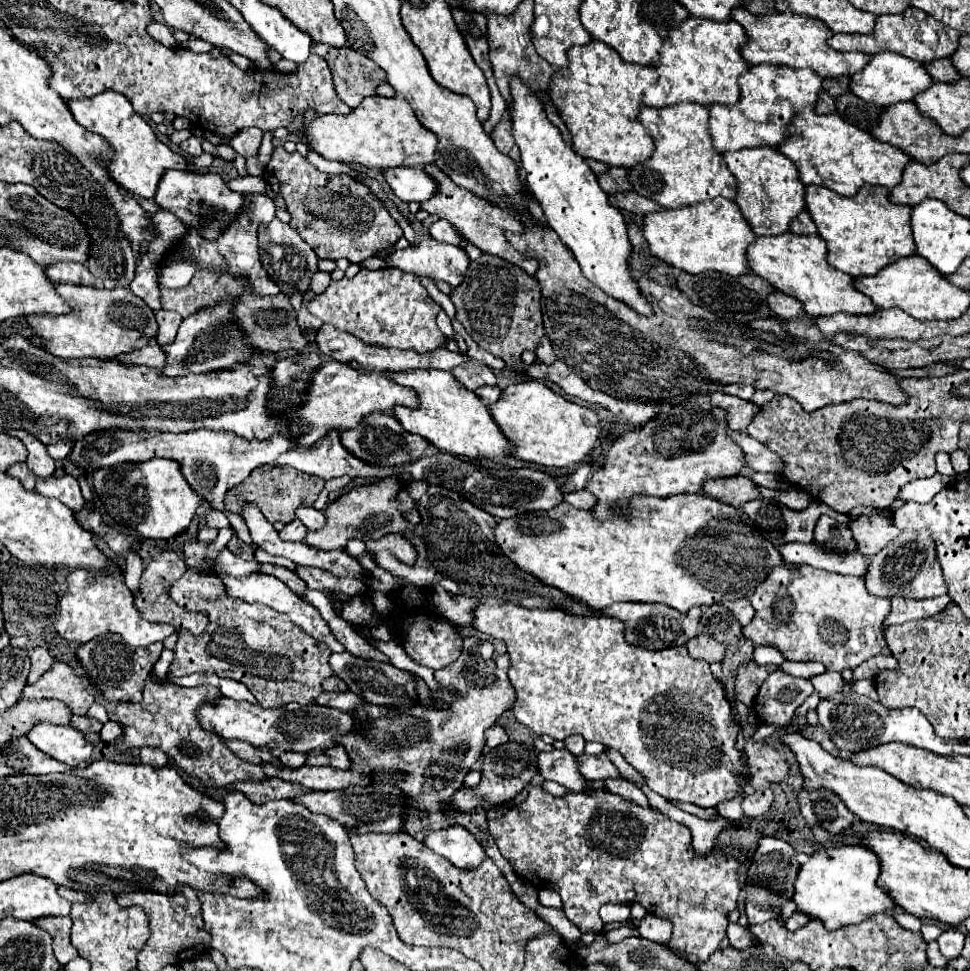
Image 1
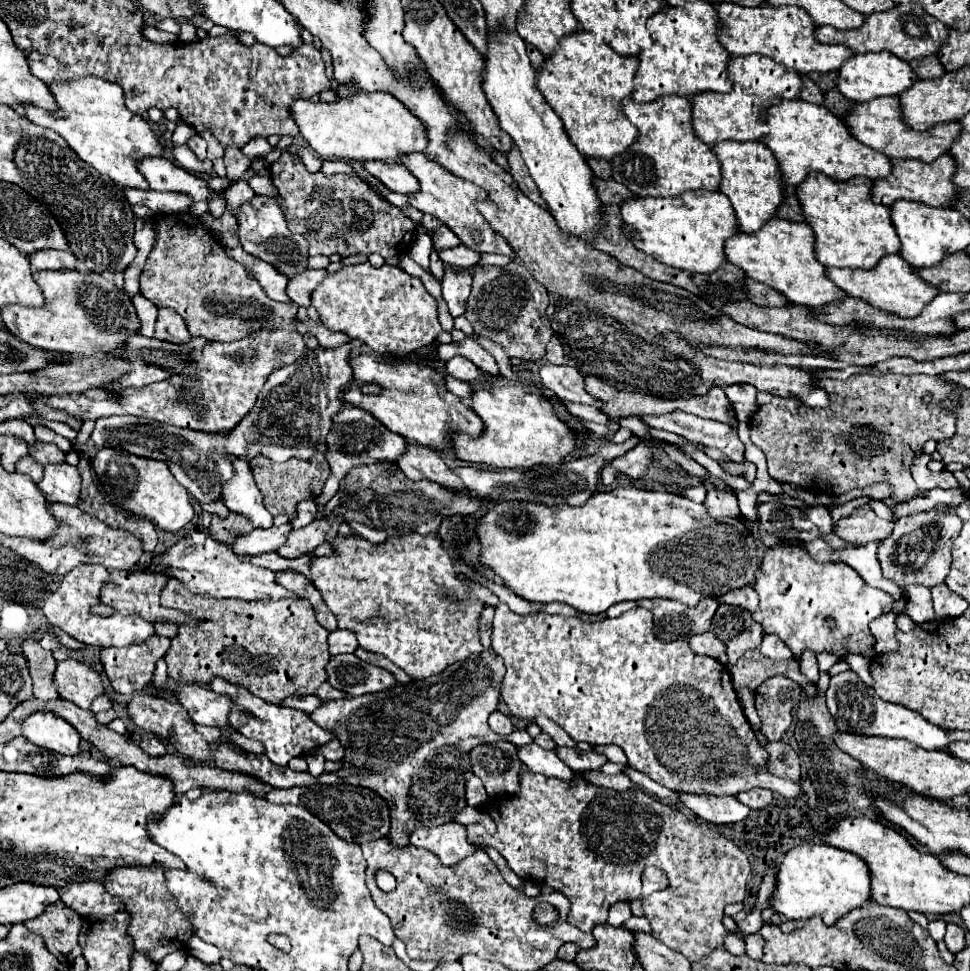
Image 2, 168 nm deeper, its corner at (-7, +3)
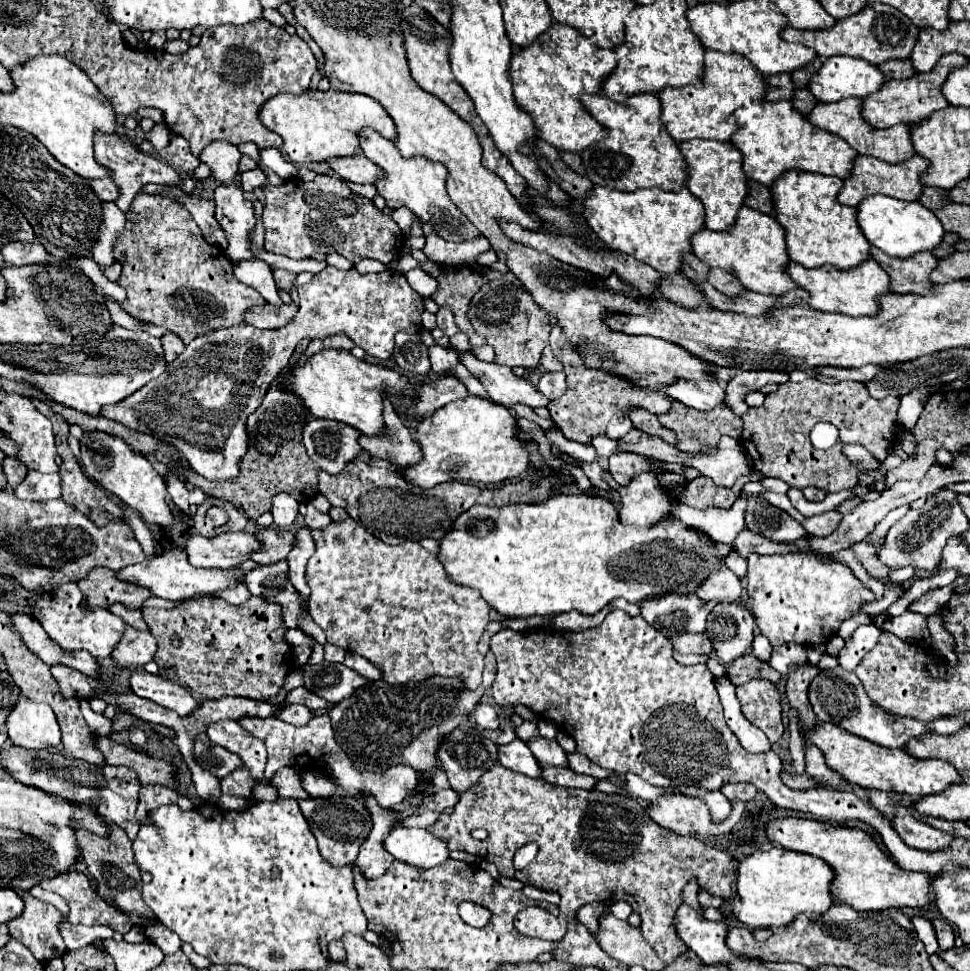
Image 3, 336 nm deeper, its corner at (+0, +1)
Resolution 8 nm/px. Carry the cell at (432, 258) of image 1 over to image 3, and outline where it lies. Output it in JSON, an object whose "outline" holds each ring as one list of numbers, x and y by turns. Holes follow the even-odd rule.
{"outline":[[440,310,440,312,436,314,436,324,438,324,438,328,440,328,448,338,460,332,458,326,454,324,454,316,450,314,450,310]]}

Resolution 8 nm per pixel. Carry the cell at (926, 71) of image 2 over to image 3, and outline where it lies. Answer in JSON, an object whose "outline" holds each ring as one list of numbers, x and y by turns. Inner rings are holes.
{"outline":[[890,60,890,62,882,62,878,64,878,70,892,80,904,80,914,76,914,68,910,66,908,60]]}

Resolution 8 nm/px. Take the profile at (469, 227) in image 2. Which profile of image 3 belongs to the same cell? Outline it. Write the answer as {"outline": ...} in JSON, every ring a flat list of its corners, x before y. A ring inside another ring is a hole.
{"outline":[[362,128,358,136,360,136,360,148,364,156,372,160,376,166,380,166,384,172,384,176,376,180,376,190,380,196,384,196,386,200,402,200,406,208,410,208,418,218,422,218,422,222,430,224,436,230,436,234,440,234,444,240,464,242,464,240,474,240,478,236,478,230,470,226,470,220,454,206,454,202,446,194,446,188,444,188,446,168,442,164,432,162,422,156,404,158,398,154,396,146,390,140,382,138,378,132,370,128,366,130]]}

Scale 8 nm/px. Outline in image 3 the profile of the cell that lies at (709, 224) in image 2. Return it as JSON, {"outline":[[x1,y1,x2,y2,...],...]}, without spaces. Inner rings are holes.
{"outline":[[592,186,590,194,582,200,582,208,588,226,608,248,634,256,658,270,662,276,680,272,680,258,690,252,690,236,704,228,702,204,686,188,680,188,678,192,658,188,620,192]]}

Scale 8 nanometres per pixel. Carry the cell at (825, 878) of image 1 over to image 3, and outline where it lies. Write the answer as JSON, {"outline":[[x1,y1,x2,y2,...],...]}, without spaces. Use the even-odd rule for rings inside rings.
{"outline":[[770,848,754,850,750,856,738,862,736,872,736,896,730,902,732,918,746,928,778,928,788,926,800,912,808,918,820,918,826,908,832,906,830,898,830,866,820,858,794,854,792,850]]}

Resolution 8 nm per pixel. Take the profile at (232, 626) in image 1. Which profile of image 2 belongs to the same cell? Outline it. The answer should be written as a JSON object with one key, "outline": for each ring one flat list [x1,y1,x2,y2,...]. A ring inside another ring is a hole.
{"outline":[[169,578,160,604,187,610,201,620,197,628,179,626,165,654,167,674,175,684,207,684,211,676,219,674,233,684,249,688,249,692,265,698,269,704,281,704,287,696,313,694,327,680,325,668,331,660,327,648,329,632,317,624,315,610,307,600,209,600,191,594,177,578]]}

